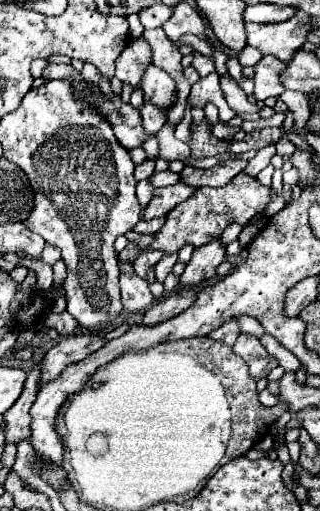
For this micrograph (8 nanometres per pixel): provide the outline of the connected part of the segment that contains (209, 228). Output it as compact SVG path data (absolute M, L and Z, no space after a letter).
M239 173L223 187L199 187L189 199L179 203L167 215L163 229L155 235L155 241L151 243L149 249L159 249L167 255L177 253L187 243L193 247L205 245L207 241L211 241L211 237L219 237L223 229L231 223L239 223L239 225L251 223L255 217L259 217L265 211L267 203L271 201L271 189L263 187L257 179L255 185L243 185L243 181L251 181L251 179L253 177Z

